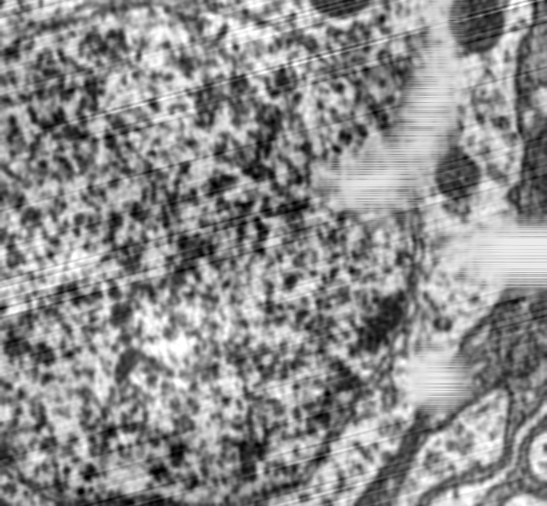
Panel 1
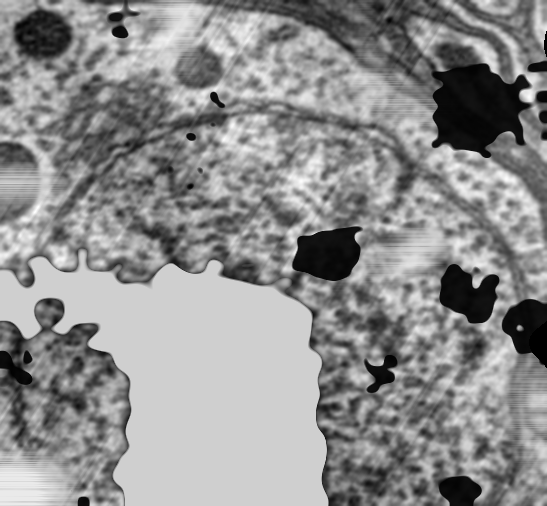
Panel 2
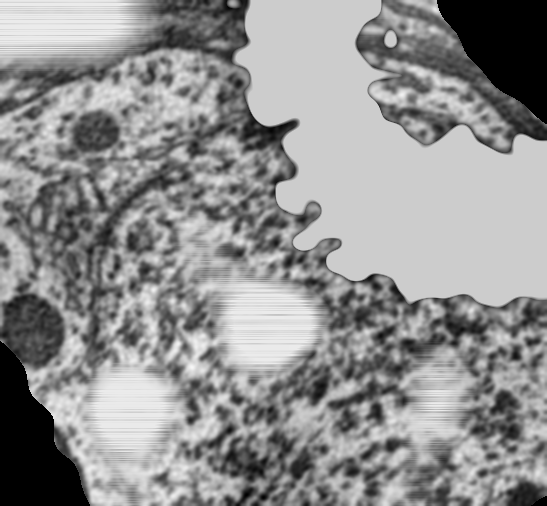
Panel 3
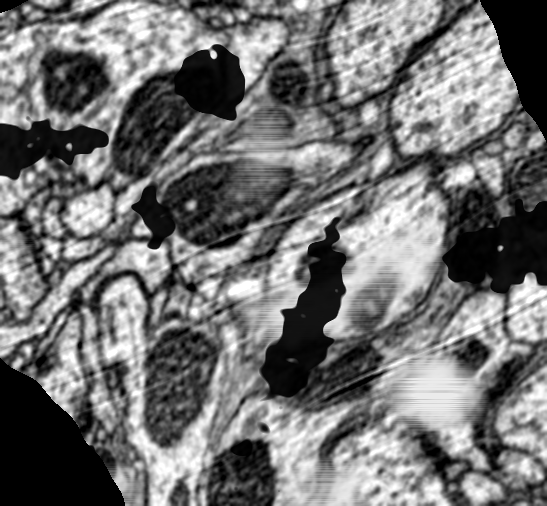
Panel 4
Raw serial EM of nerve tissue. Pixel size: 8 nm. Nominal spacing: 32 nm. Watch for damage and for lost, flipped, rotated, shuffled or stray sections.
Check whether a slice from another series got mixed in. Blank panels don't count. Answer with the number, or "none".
4

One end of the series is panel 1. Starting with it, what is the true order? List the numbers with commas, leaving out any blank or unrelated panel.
1, 3, 2

